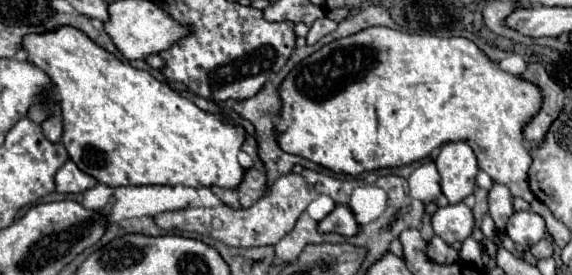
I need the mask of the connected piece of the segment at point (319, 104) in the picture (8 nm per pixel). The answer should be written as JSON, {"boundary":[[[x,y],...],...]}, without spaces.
{"boundary":[[[372,26],[372,28],[360,30],[358,34],[352,34],[352,36],[346,36],[346,38],[338,38],[338,40],[322,46],[318,52],[314,52],[312,56],[308,56],[300,64],[296,64],[290,70],[290,74],[282,80],[282,84],[278,88],[278,96],[280,96],[280,102],[282,102],[280,118],[284,122],[288,122],[286,130],[278,130],[276,132],[276,142],[278,142],[280,150],[284,150],[288,154],[302,156],[302,158],[312,160],[316,164],[322,164],[324,168],[328,168],[328,170],[332,170],[336,174],[358,176],[358,174],[368,172],[368,170],[404,166],[404,164],[410,164],[410,162],[416,162],[416,160],[422,160],[422,158],[430,156],[430,152],[434,148],[440,148],[446,140],[462,140],[462,142],[468,142],[468,146],[474,150],[474,154],[478,158],[478,168],[484,170],[494,182],[508,186],[512,196],[520,196],[526,202],[534,200],[534,194],[532,194],[528,182],[526,182],[532,158],[530,158],[528,150],[524,148],[522,128],[538,112],[538,106],[542,104],[540,90],[532,82],[526,82],[526,80],[522,80],[518,76],[512,76],[512,74],[500,70],[496,66],[496,62],[488,60],[478,50],[478,46],[472,40],[468,40],[468,38],[458,38],[458,36],[438,38],[438,36],[432,36],[432,34],[406,34],[406,32],[398,32],[398,30],[392,30],[392,28],[384,28],[384,26]]]}

